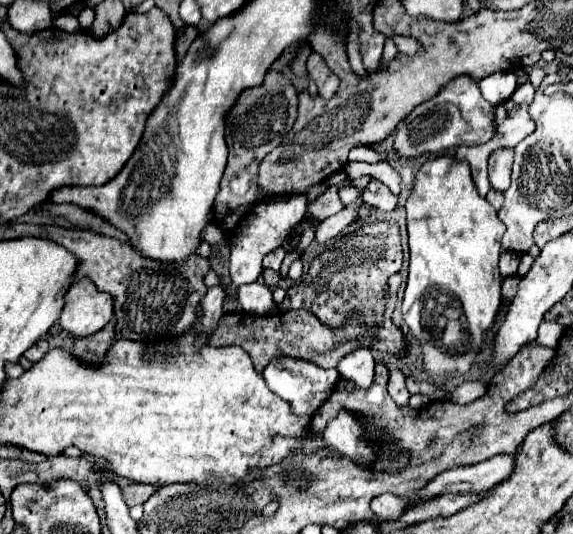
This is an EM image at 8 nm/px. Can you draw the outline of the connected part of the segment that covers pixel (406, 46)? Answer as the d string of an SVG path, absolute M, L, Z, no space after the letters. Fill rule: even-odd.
M400 37L400 39L394 39L396 47L400 53L412 53L412 51L420 51L420 43L416 43L414 39L408 39L408 37Z

